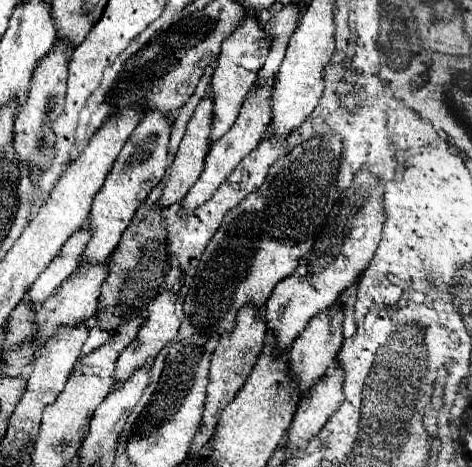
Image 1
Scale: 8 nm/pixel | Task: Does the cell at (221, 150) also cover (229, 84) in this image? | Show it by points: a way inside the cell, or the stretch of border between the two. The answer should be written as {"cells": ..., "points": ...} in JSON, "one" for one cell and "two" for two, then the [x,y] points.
{"cells":"two","points":[[212,143],[223,137],[232,128],[240,114],[245,98],[250,91],[256,88]]}

